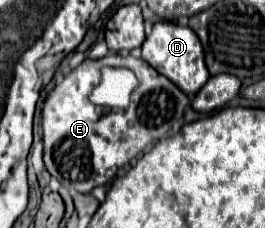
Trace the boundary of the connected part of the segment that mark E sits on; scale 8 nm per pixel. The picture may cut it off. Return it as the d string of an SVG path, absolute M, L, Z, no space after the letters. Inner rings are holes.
M109 53L103 59L85 59L73 69L47 97L43 107L43 143L45 143L45 167L61 181L61 185L79 193L91 193L93 187L105 185L115 179L117 171L135 159L149 143L161 139L173 121L183 117L189 97L169 79L159 75L143 59L131 55ZM103 67L127 67L135 71L139 87L131 95L127 109L115 111L109 107L95 107L89 95L99 83Z

